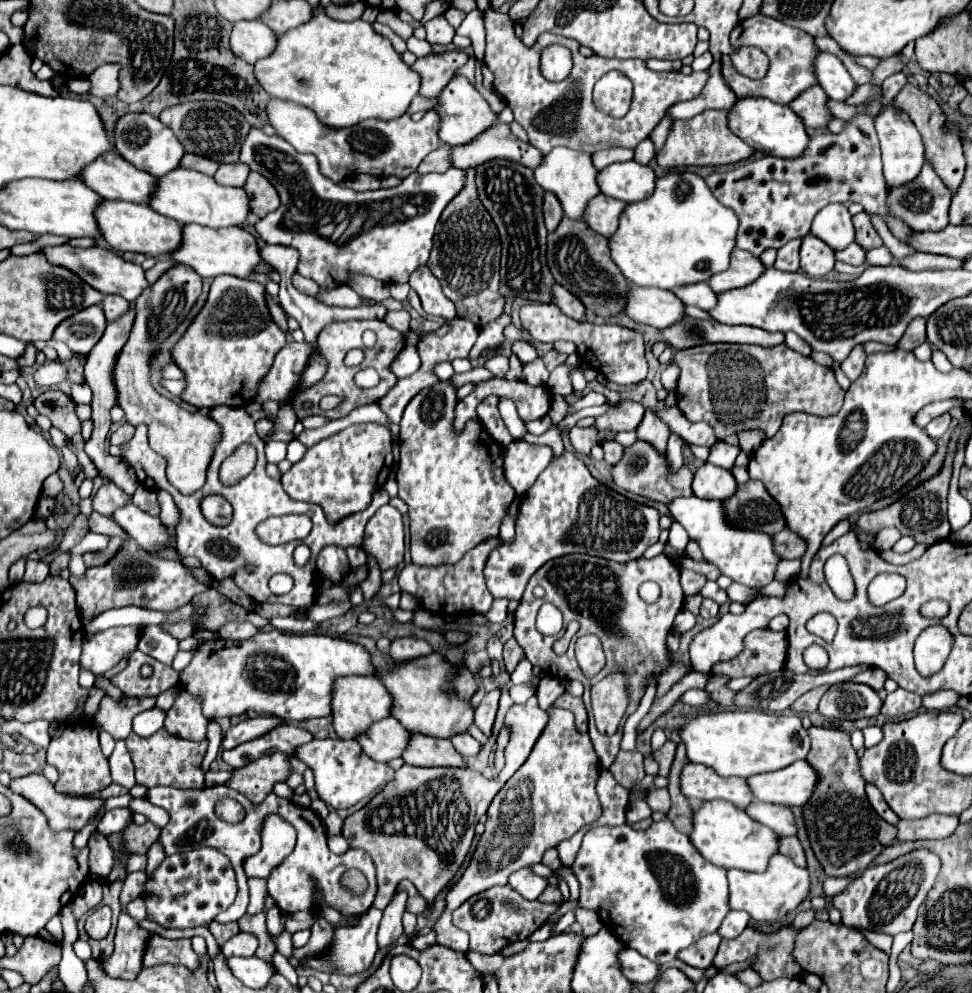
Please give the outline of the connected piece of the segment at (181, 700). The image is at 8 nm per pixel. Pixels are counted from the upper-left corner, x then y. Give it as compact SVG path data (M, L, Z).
M182 688L166 714L164 730L176 738L202 742L206 740L206 728L208 720L202 714L202 700Z

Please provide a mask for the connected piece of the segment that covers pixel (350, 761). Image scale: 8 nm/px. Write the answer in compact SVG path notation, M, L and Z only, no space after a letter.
M326 738L326 740L312 740L308 744L302 744L294 750L294 758L302 760L314 770L316 776L316 788L320 794L320 800L324 800L330 808L350 808L358 800L376 794L394 778L394 770L388 764L380 764L370 760L354 740L340 740L340 738Z

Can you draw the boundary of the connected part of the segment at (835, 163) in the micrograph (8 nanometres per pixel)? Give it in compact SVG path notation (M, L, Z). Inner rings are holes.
M864 110L850 118L840 134L812 136L806 152L798 158L762 156L740 162L724 172L706 176L706 184L714 198L726 208L734 210L740 220L736 234L736 248L760 256L768 248L782 248L794 238L804 238L810 232L810 222L816 212L832 202L858 202L870 214L880 214L898 240L908 240L910 226L886 216L888 186L882 176L880 146L874 130L874 116Z

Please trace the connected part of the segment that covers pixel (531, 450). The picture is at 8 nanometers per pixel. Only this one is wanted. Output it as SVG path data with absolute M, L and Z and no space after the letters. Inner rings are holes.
M512 442L506 448L504 472L518 496L522 496L534 484L538 474L548 466L550 458L552 458L552 450L548 446Z

